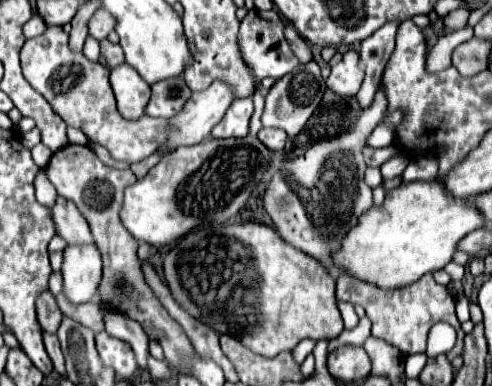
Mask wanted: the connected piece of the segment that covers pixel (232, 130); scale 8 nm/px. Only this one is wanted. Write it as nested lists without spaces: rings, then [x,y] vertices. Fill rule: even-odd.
[[[235,99],[227,109],[223,121],[211,131],[213,137],[245,137],[249,131],[249,119],[253,115],[253,101],[251,99]]]

